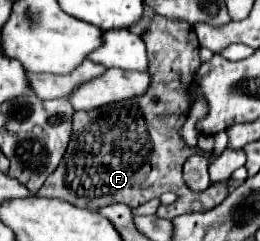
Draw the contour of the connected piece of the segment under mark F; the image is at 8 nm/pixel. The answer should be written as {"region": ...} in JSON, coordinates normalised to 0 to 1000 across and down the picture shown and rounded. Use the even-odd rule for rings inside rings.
{"region":[[[600,66],[546,141],[546,166],[577,249],[569,307],[577,332],[592,332],[592,349],[577,349],[577,382],[554,382],[515,415],[477,415],[469,432],[408,432],[392,448],[285,465],[254,647],[238,647],[238,680],[223,680],[223,697],[177,739],[146,813],[254,830],[300,863],[369,880],[377,863],[446,838],[523,863],[662,788],[692,805],[685,838],[615,855],[600,880],[600,896],[638,913],[715,880],[792,880],[877,813],[869,755],[823,763],[785,797],[738,797],[700,747],[708,664],[738,647],[738,631],[792,647],[792,631],[769,614],[723,614],[685,564],[685,539],[715,506],[715,473],[738,432],[723,349],[738,299],[762,290],[762,266],[777,266],[762,232],[769,183],[746,116],[715,91],[654,91]]]}

